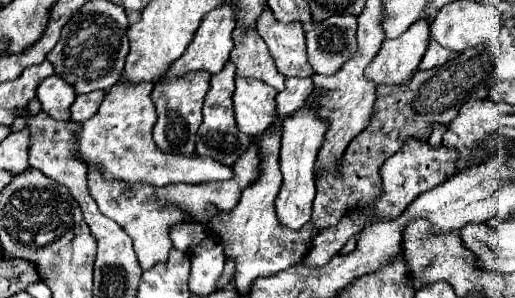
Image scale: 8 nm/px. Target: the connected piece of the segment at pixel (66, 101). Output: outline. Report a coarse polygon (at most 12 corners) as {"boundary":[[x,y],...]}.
{"boundary":[[59,76],[37,88],[43,110],[55,120],[71,120],[75,92]]}

